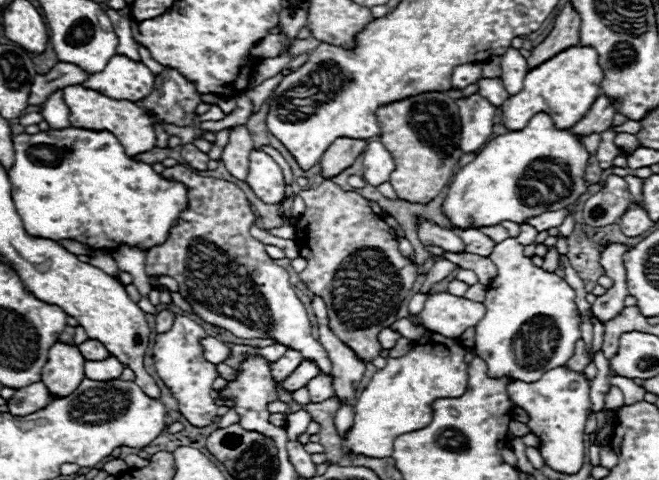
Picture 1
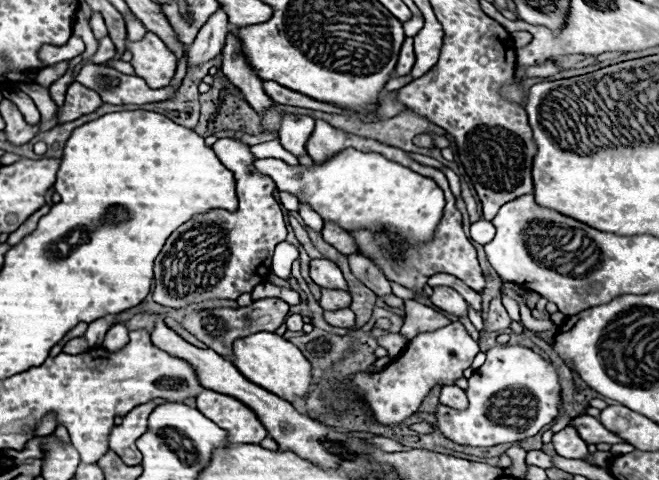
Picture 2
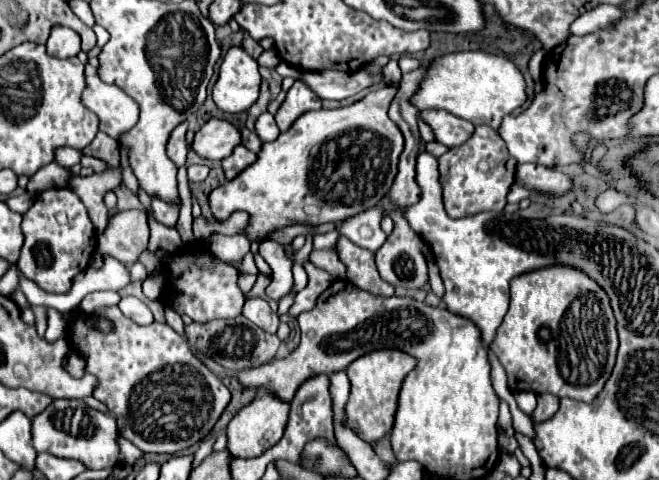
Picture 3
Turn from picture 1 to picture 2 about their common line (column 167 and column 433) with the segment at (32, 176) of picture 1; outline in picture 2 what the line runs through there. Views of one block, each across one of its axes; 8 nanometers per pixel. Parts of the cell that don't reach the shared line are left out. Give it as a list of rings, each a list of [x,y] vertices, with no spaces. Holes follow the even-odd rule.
[[[346,148],[320,164],[312,164],[310,168],[306,168],[302,164],[290,166],[278,158],[258,158],[254,162],[254,166],[260,174],[268,174],[276,182],[278,190],[290,192],[300,202],[308,204],[314,212],[318,212],[322,216],[324,222],[334,222],[340,228],[344,228],[346,232],[370,230],[372,234],[378,234],[378,232],[394,230],[394,234],[400,240],[404,238],[402,242],[406,242],[408,246],[420,246],[434,238],[434,232],[442,220],[442,212],[444,212],[444,204],[446,204],[444,192],[438,188],[438,184],[432,178],[426,178],[398,162],[392,162],[392,160],[384,158],[382,154],[360,152],[354,148]]]

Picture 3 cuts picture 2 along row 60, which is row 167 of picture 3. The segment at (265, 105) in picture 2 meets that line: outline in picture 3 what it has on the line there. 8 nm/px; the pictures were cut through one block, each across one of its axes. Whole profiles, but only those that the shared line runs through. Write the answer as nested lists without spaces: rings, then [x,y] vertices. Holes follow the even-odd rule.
[[[242,144],[234,148],[234,152],[222,160],[222,168],[224,168],[224,174],[226,174],[226,180],[232,180],[236,178],[244,168],[248,168],[250,164],[256,162],[256,154],[250,152],[248,148],[244,148]]]

